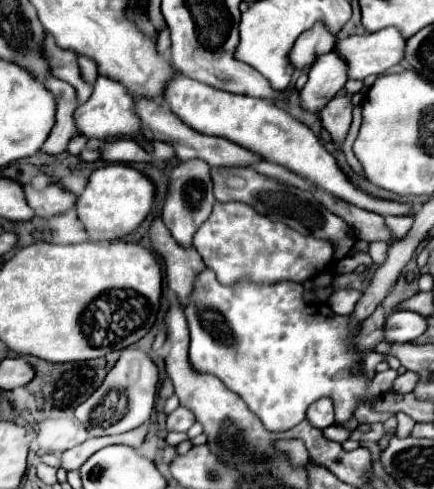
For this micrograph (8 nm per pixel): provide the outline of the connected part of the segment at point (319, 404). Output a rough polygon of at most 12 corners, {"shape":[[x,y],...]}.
{"shape":[[315,400],[305,414],[315,428],[333,424],[333,402]]}

